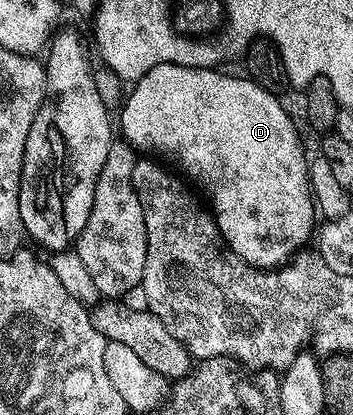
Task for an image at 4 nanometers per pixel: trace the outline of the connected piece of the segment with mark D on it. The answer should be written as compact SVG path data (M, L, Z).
M161 63L157 67L153 67L153 71L149 71L145 74L144 77L142 77L141 80L134 82L130 86L131 94L127 97L127 102L123 105L123 110L120 111L119 117L117 113L117 125L119 128L119 125L121 128L123 128L123 133L121 133L122 140L126 141L128 145L134 147L136 150L142 151L144 149L144 154L147 155L158 155L160 158L168 157L171 161L176 161L177 164L180 165L181 168L184 169L185 172L188 173L191 177L196 177L197 180L200 181L201 184L203 184L203 189L205 192L207 192L206 200L209 202L209 209L210 212L213 214L215 218L215 225L219 228L219 233L223 236L223 240L227 246L228 249L233 250L245 263L249 263L253 267L257 267L258 269L263 268L274 268L282 263L285 263L291 259L296 253L300 252L304 248L303 245L306 243L307 239L310 237L312 238L313 235L313 229L311 233L311 227L315 223L315 217L317 218L317 210L315 207L315 199L311 195L311 184L309 183L309 179L307 178L307 167L309 164L309 157L308 154L303 154L303 141L301 138L299 138L299 133L297 130L295 130L295 125L293 122L291 122L291 117L289 114L287 114L287 109L285 106L282 105L281 102L279 102L280 98L276 96L276 94L273 94L269 92L265 87L261 87L256 83L256 81L252 81L250 77L246 75L240 75L240 77L234 77L231 73L219 73L220 70L218 68L213 69L194 69L193 67L181 67L180 65L174 65L173 63Z

